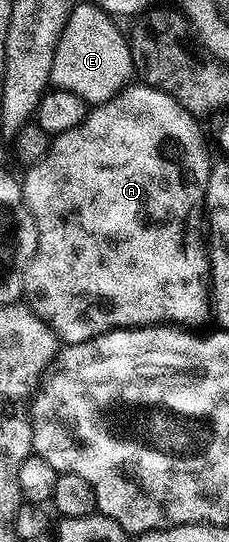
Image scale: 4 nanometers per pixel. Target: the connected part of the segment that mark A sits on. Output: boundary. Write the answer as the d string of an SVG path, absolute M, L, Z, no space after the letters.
M129 84L119 94L113 95L108 102L102 102L100 106L88 109L86 118L77 128L69 128L69 132L64 134L56 134L51 139L51 147L47 155L40 162L32 162L26 167L27 175L22 175L21 185L23 188L23 199L29 208L29 212L33 216L33 220L37 224L37 252L26 263L25 270L27 275L23 278L23 290L27 293L25 298L26 305L31 307L32 312L42 320L51 331L55 333L55 337L64 343L84 342L90 338L96 338L98 334L107 334L110 330L121 330L132 326L154 326L156 324L174 324L184 328L199 328L206 318L209 318L209 250L205 245L205 238L199 235L199 229L205 226L205 203L207 201L207 185L211 179L211 171L213 169L213 161L207 156L207 142L203 139L203 130L199 127L200 119L196 115L189 113L185 108L181 108L181 104L177 104L177 100L173 100L173 96L169 96L165 92L161 92L156 86L146 84Z

